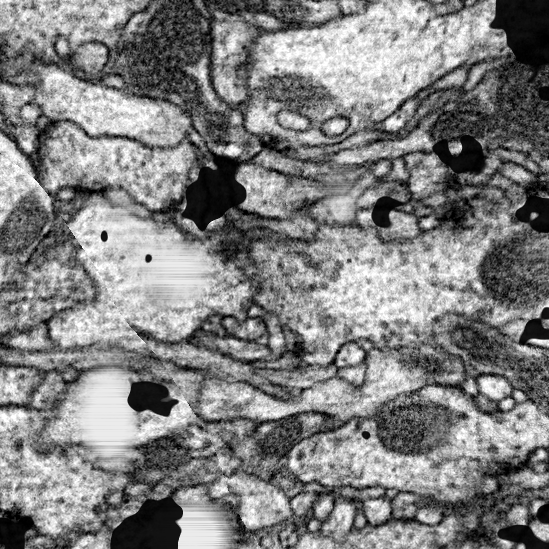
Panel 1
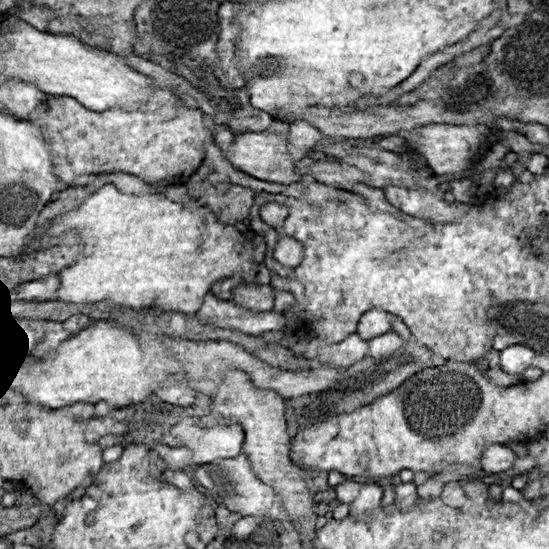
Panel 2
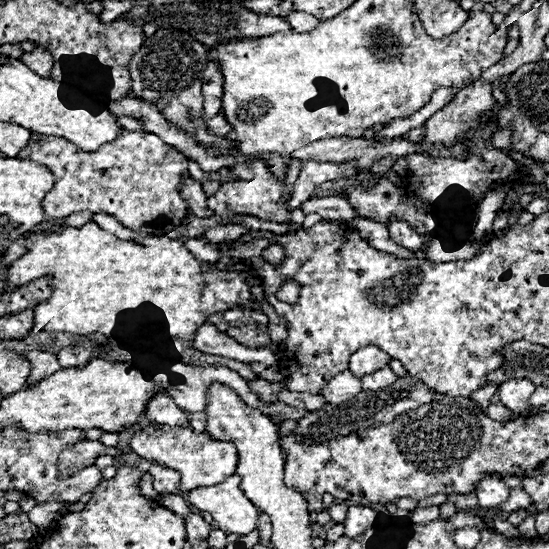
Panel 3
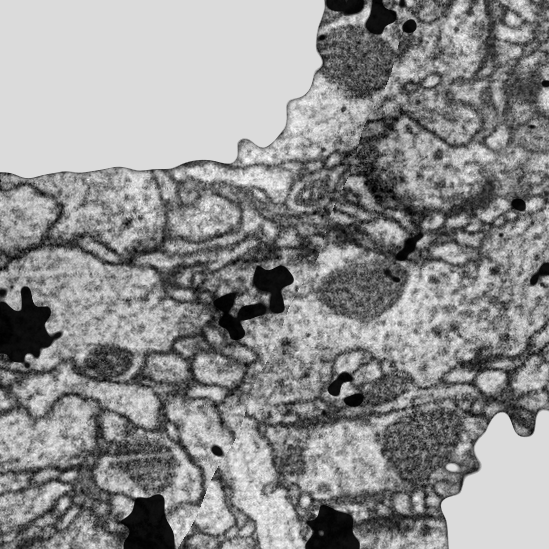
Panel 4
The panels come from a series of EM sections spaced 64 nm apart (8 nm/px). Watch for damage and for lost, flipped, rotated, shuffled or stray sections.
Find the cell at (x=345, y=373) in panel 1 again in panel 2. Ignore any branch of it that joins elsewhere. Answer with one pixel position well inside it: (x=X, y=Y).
(x=380, y=348)

